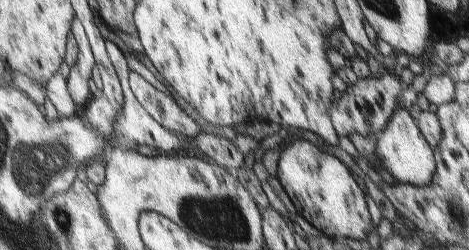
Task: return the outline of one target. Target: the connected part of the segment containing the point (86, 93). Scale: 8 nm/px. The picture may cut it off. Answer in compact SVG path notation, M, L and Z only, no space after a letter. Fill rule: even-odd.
M76 16L71 32L78 44L78 59L76 65L70 69L66 84L73 103L77 106L87 105L91 100L88 81L89 77L92 77L91 71L95 65L94 56L81 21Z

